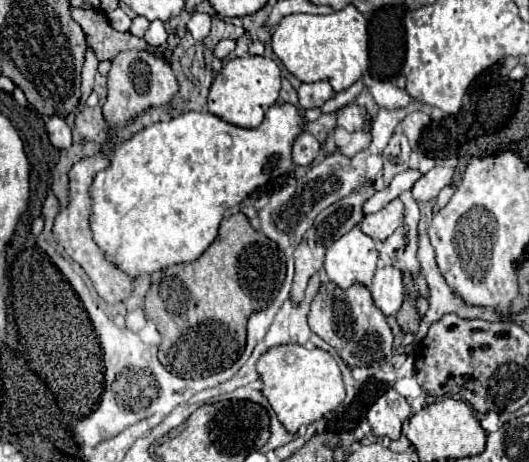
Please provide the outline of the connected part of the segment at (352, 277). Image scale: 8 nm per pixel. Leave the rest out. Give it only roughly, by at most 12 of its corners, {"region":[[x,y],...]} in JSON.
{"region":[[354,227],[328,251],[324,269],[332,283],[368,287],[378,251]]}

